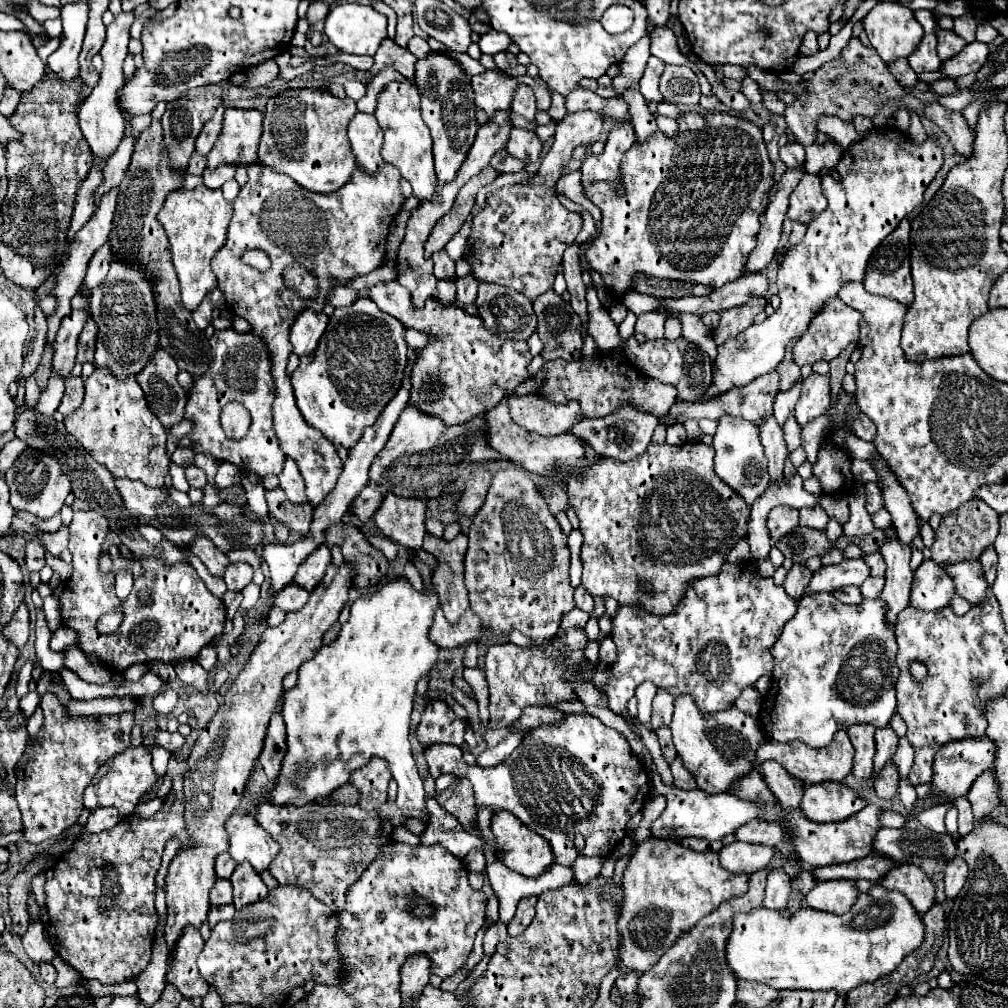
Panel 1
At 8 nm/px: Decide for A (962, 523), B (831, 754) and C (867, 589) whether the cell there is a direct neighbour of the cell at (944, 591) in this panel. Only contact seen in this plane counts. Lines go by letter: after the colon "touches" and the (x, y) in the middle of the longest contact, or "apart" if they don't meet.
A: touches (937, 563)
B: apart
C: apart

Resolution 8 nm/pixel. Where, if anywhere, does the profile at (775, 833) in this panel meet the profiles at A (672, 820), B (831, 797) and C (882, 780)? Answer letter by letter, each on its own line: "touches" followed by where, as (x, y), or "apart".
A: touches (745, 823)
B: apart
C: apart

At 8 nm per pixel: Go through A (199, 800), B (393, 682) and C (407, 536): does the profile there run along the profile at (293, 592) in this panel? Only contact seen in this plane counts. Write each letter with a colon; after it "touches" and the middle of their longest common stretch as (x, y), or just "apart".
A: touches (302, 607)
B: apart
C: apart

